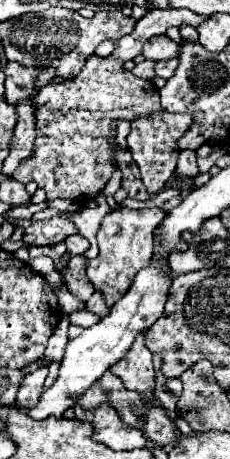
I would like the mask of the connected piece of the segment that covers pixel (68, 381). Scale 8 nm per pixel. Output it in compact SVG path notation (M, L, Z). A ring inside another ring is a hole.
M156 257L150 261L150 265L146 269L140 269L138 275L134 277L134 283L126 291L126 295L110 309L110 315L104 317L102 321L98 321L96 325L92 325L90 329L84 329L80 337L68 341L64 359L60 363L58 379L54 381L54 385L50 389L46 389L42 393L40 403L30 411L26 409L26 413L34 419L46 419L50 415L62 417L62 413L68 407L74 407L72 397L82 395L96 379L102 377L102 373L110 365L120 361L126 355L126 351L130 349L130 345L134 343L136 335L150 329L154 325L154 321L162 315L172 279L174 279L174 275L172 275L170 267L160 269Z

